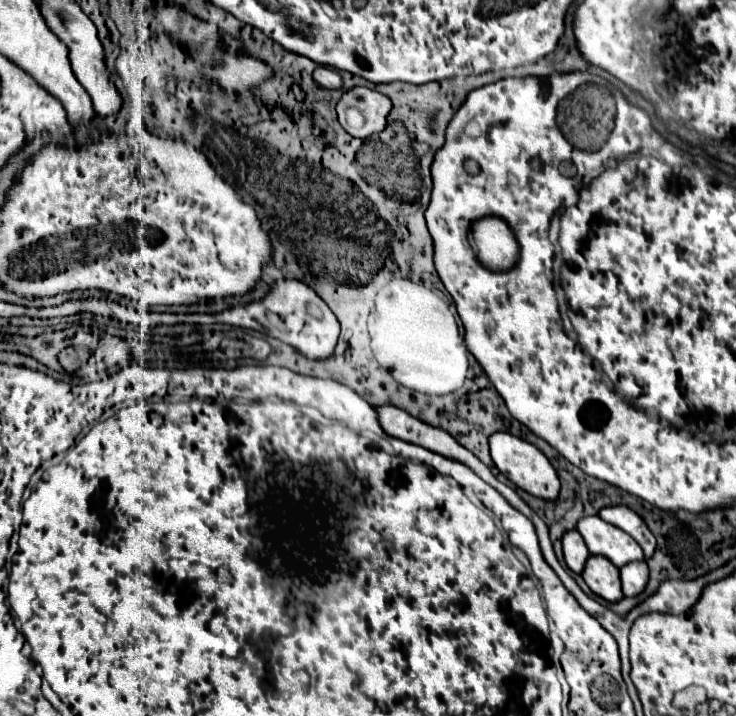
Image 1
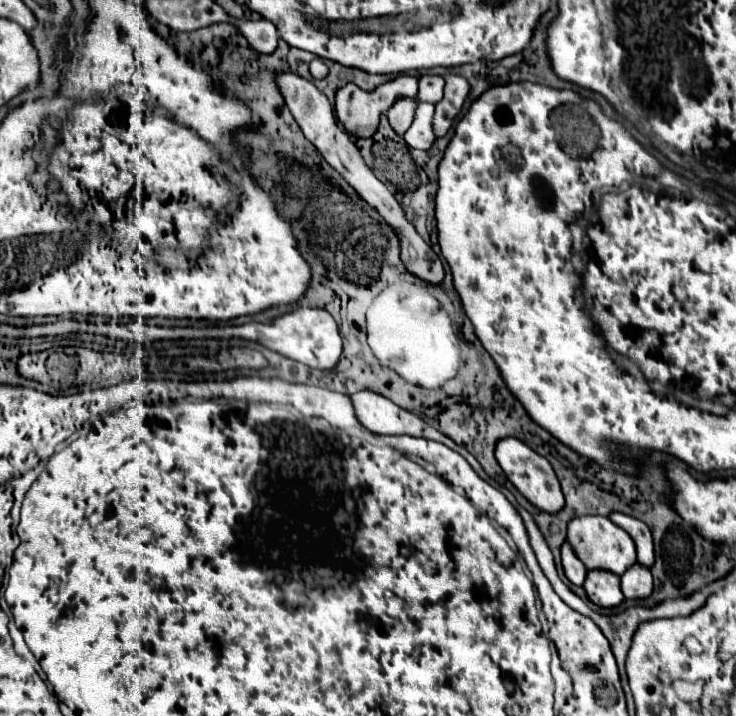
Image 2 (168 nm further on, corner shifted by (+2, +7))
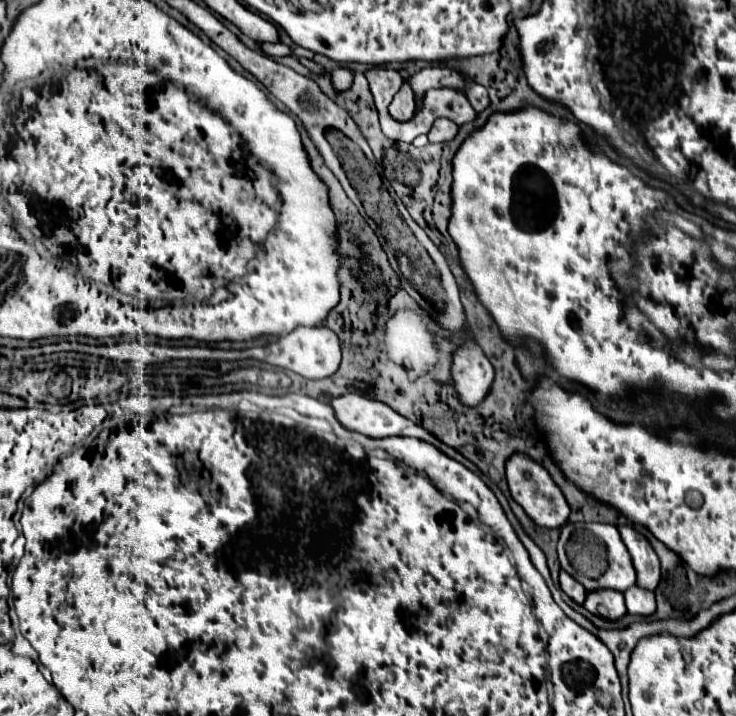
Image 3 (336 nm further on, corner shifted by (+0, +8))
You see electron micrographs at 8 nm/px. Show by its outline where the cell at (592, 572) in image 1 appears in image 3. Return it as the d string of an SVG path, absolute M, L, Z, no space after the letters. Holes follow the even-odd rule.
M596 590L586 596L584 608L604 620L620 620L626 614L624 596L616 590Z

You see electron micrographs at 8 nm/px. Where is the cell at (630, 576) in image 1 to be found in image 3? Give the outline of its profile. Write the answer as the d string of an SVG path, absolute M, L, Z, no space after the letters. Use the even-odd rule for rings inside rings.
M632 586L630 590L624 592L624 598L626 598L628 614L632 614L632 616L650 616L656 612L654 594L644 590L644 588Z

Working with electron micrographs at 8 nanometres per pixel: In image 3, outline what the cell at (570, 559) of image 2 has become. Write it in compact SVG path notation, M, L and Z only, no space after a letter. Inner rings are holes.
M564 570L560 572L560 588L576 602L576 604L584 604L586 600L586 592L584 592L584 586L580 586L574 578L570 578Z

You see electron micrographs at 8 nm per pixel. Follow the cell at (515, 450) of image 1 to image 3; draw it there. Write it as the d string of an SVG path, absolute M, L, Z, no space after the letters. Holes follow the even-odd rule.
M514 454L506 462L506 480L508 480L510 496L524 508L524 512L530 516L530 520L536 526L552 530L552 528L562 528L568 522L570 506L566 498L562 496L560 488L554 484L550 474L540 464L536 464L532 458L528 458L526 454Z

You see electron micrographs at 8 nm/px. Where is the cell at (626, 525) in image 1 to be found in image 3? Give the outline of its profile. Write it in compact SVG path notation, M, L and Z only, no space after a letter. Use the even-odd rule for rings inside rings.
M620 526L620 536L622 536L622 542L632 558L632 564L634 564L634 570L636 570L636 586L644 588L644 590L656 590L658 582L660 582L660 562L658 562L658 556L654 554L652 546L648 544L648 540L638 534L634 528L630 526Z

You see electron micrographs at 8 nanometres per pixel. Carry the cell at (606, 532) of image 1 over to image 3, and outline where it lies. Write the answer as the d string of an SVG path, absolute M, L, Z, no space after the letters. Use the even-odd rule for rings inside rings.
M568 522L560 530L558 558L560 558L562 570L572 574L586 588L586 592L592 592L592 590L626 592L636 582L636 572L632 570L632 560L628 556L628 550L622 544L618 528L612 524L598 524L598 522L570 524ZM576 560L578 560L578 566L574 566Z

